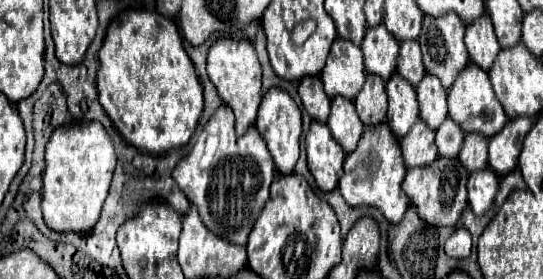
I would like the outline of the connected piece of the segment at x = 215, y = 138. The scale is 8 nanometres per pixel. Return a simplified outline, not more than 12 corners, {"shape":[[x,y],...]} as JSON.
{"shape":[[217,108],[173,180],[203,224],[247,242],[275,164]]}

